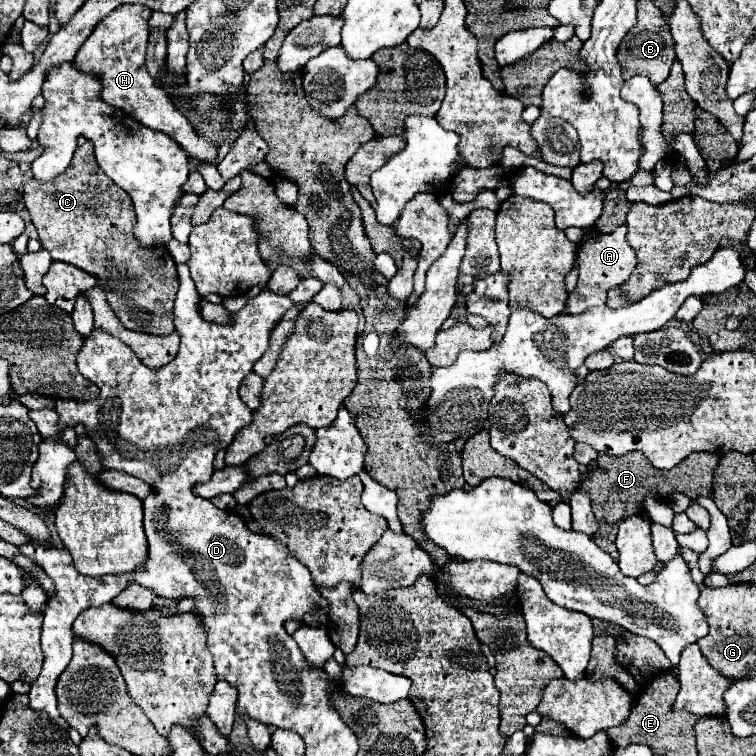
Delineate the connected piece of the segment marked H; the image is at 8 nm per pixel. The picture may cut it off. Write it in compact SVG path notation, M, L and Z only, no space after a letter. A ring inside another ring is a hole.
M124 4L118 6L114 12L102 20L94 32L88 36L88 40L80 46L74 66L80 72L88 72L100 78L102 82L102 100L108 102L114 108L124 110L132 118L142 118L142 124L160 130L168 136L172 136L192 158L200 158L204 162L214 162L218 148L212 140L198 136L188 120L176 110L172 98L164 92L160 84L154 82L154 78L148 74L144 66L144 54L146 54L146 44L148 44L148 18L150 18L150 8L140 6L140 4Z

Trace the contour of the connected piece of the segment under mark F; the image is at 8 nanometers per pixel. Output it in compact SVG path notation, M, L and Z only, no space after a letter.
M696 452L684 458L680 466L674 466L672 470L654 470L650 462L640 454L624 454L618 458L612 456L600 456L594 470L580 482L580 488L590 494L592 508L598 520L598 532L592 536L592 540L606 550L614 560L618 560L618 548L614 544L616 540L616 524L632 514L644 512L644 498L656 498L660 502L666 502L674 492L682 492L690 496L692 500L700 496L712 494L712 480L714 480L714 468L716 468L716 456L708 452Z

